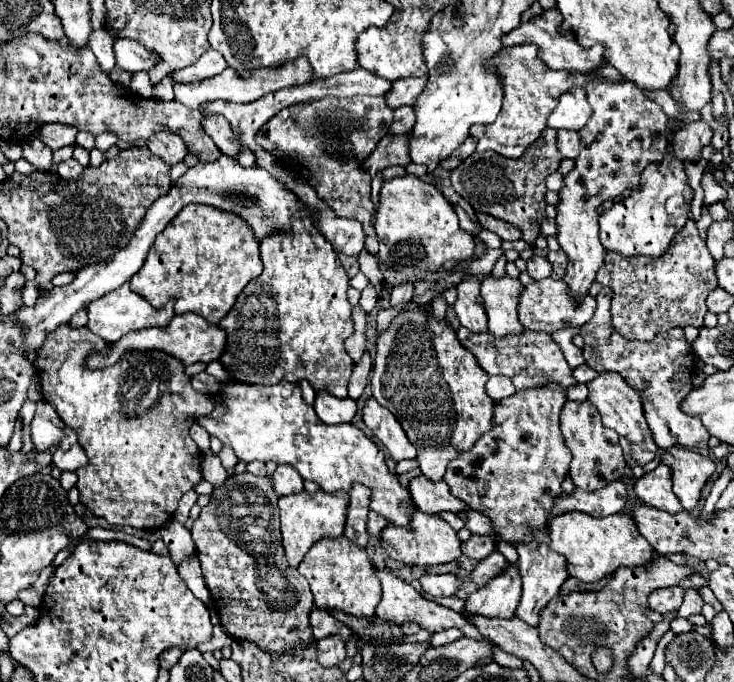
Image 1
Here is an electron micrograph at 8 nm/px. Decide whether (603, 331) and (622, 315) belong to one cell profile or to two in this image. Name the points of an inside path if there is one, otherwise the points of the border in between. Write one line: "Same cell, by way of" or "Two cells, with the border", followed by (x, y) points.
Two cells, with the border (604, 286), (610, 287), (613, 292), (611, 299), (612, 324), (623, 337), (630, 340), (650, 341), (659, 333), (666, 333), (669, 329), (683, 328)

